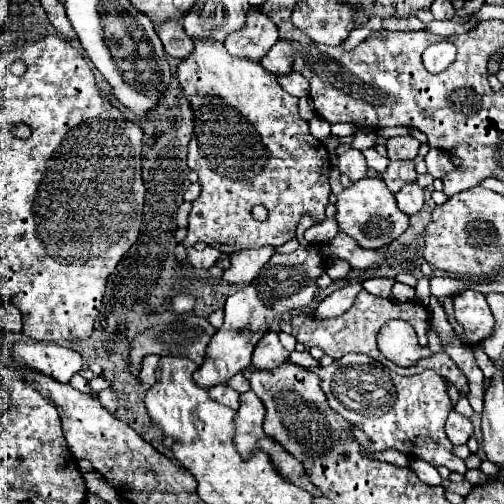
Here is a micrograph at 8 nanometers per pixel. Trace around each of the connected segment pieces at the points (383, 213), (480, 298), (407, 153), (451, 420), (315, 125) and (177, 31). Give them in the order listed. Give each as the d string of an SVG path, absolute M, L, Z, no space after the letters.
M380 177L360 179L336 195L336 221L340 231L354 237L366 249L378 249L392 243L408 229L408 215L396 207L396 199Z
M472 289L454 297L454 317L464 327L464 343L480 343L494 327L486 297Z
M412 135L406 137L392 137L386 141L388 159L414 159L420 149L420 141Z
M452 409L452 411L448 413L448 419L446 419L446 435L448 435L448 439L450 439L454 445L464 445L464 443L470 439L472 433L474 433L472 421Z
M316 117L316 119L311 119L308 123L310 132L319 141L323 142L331 135L331 125L326 123L326 121L322 121L322 119L318 119L318 117Z
M180 21L158 23L156 31L158 31L158 37L160 37L168 55L180 59L180 57L192 53L192 39L186 37L186 31L180 25Z

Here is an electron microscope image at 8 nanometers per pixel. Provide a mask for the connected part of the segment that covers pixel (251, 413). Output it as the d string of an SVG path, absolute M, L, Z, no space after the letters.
M246 391L240 395L234 445L242 457L248 457L258 447L256 445L258 437L264 437L264 431L262 431L264 413L266 409L254 391Z

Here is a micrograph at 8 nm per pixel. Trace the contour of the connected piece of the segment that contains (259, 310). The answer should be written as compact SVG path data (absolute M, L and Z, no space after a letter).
M300 245L292 253L276 253L260 269L258 277L232 293L224 305L224 325L212 337L206 349L206 361L194 373L194 381L200 387L212 387L226 383L238 371L250 367L254 347L268 331L280 331L280 321L284 313L306 309L318 291L316 279L326 271L326 259L322 257L318 245Z

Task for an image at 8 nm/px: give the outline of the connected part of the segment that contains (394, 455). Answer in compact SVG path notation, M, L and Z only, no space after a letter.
M384 449L384 451L378 451L378 453L372 453L372 457L380 459L380 461L388 461L392 465L410 465L410 457L404 455L402 451L398 451L398 449Z

